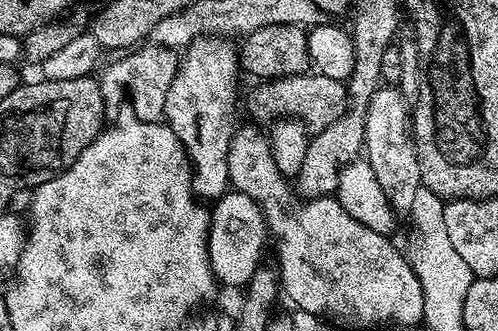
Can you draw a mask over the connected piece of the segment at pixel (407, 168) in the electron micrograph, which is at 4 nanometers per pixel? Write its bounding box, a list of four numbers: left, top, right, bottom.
[362,87,423,215]

